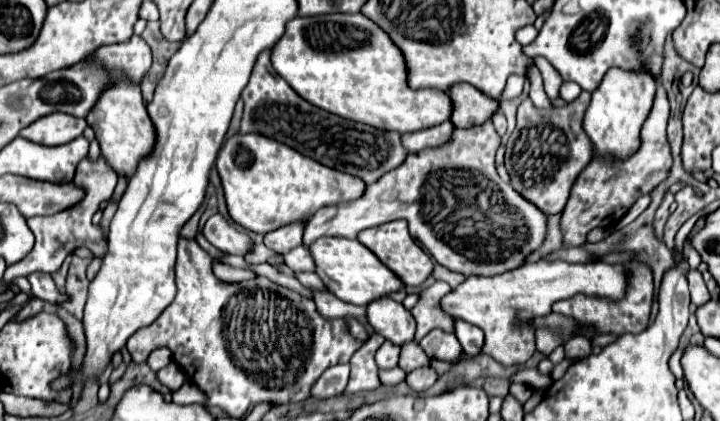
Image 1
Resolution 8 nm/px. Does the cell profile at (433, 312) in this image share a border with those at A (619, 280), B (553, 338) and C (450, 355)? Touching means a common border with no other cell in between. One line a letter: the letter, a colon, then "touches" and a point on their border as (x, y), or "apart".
A: touches (442, 310)
B: apart
C: touches (437, 328)

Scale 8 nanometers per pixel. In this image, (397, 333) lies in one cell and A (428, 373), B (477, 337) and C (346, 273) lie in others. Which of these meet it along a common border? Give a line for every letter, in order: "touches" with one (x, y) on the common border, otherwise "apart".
A: apart
B: apart
C: touches (376, 298)

